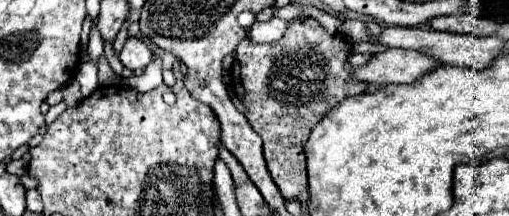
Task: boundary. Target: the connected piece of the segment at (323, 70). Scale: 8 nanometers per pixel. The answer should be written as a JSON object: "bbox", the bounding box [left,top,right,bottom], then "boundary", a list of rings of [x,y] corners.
{"bbox":[230,18,366,200],"boundary":[[[314,18],[292,22],[278,42],[252,44],[244,38],[236,48],[230,86],[248,108],[246,118],[264,142],[264,160],[286,200],[298,200],[308,190],[304,144],[316,122],[336,102],[366,90],[364,82],[352,80],[350,70],[346,40],[332,38]]]}

